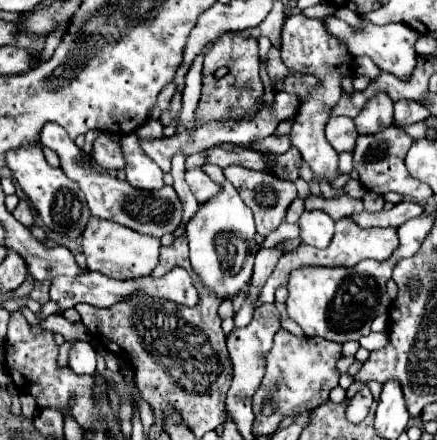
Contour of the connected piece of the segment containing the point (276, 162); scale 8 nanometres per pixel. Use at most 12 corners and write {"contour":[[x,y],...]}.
{"contour":[[263,154],[267,172],[289,182],[299,178],[301,154]]}

